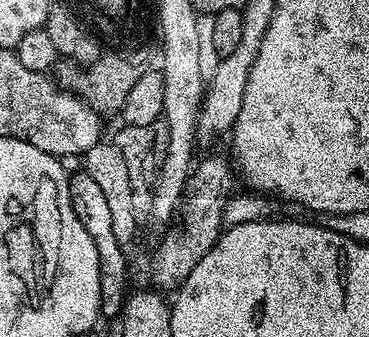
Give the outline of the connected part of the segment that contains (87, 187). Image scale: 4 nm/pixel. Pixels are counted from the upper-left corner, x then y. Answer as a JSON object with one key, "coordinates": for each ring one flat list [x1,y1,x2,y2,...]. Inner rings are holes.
{"coordinates":[[76,170,68,177,68,186,70,192,70,202,74,206,74,214,78,214,78,222,86,228,86,234,90,234,91,241,94,242,95,249,98,250,98,290,100,291,100,315,106,321,119,317,124,310,126,291,124,287,128,284,128,260,124,257,126,252,125,245,120,244,114,238,114,230,110,230,110,209,106,207,106,197,102,195,102,189,94,183,94,178,82,170]]}

